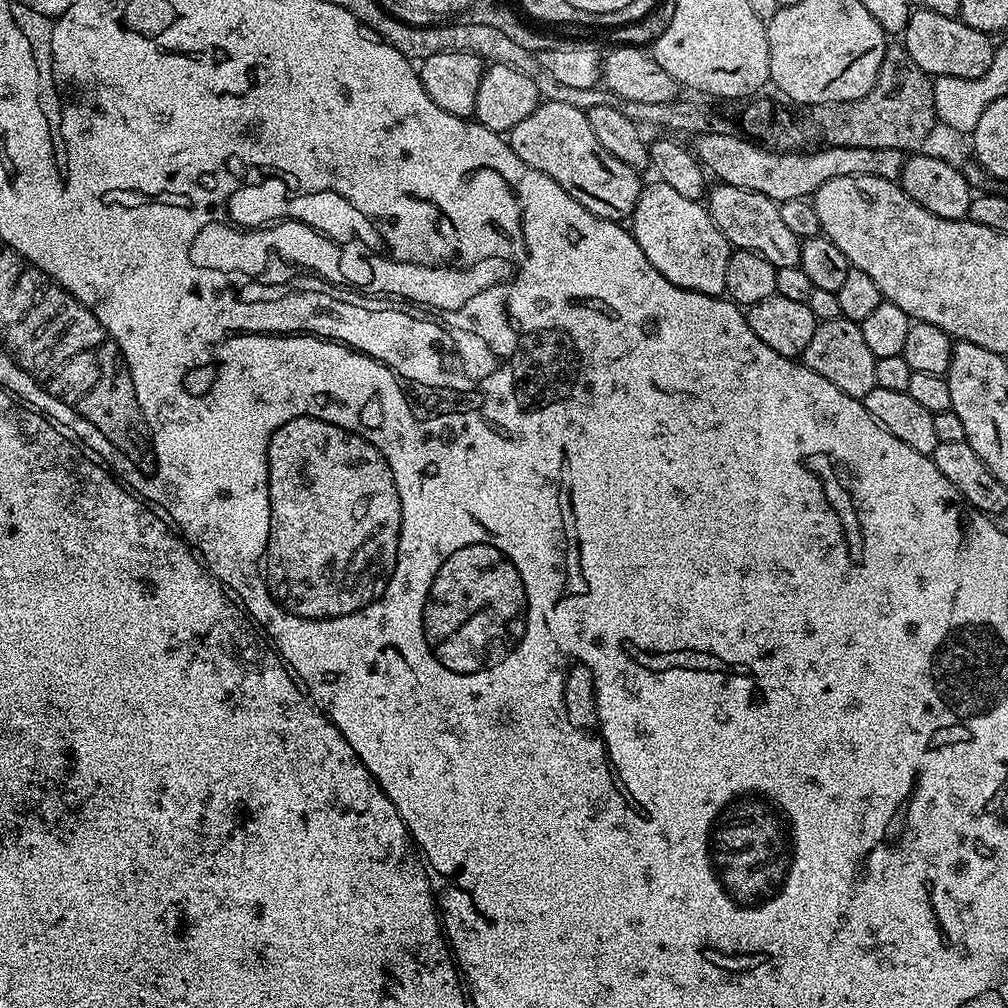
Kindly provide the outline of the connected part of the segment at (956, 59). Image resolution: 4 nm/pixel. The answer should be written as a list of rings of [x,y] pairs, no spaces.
[[[929,8],[913,11],[904,27],[902,39],[902,47],[929,77],[978,78],[990,70],[994,44],[988,41],[991,40],[989,33],[974,30],[955,16],[943,16]]]

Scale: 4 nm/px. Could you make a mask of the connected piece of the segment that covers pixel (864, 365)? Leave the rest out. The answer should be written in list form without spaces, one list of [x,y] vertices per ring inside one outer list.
[[[841,318],[819,321],[806,346],[802,362],[814,370],[814,374],[822,374],[826,382],[834,382],[838,390],[850,394],[855,400],[863,400],[866,394],[870,394],[870,390],[877,388],[874,378],[876,356],[870,354],[870,346],[866,346],[866,338],[862,338],[860,325],[853,320]]]

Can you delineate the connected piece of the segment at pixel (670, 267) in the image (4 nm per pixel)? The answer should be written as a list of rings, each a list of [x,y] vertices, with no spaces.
[[[659,182],[645,183],[640,200],[632,212],[632,237],[642,246],[642,254],[674,286],[701,292],[707,296],[723,297],[726,293],[726,262],[733,249],[728,239],[712,221],[707,207],[700,200],[678,194],[671,186]]]

